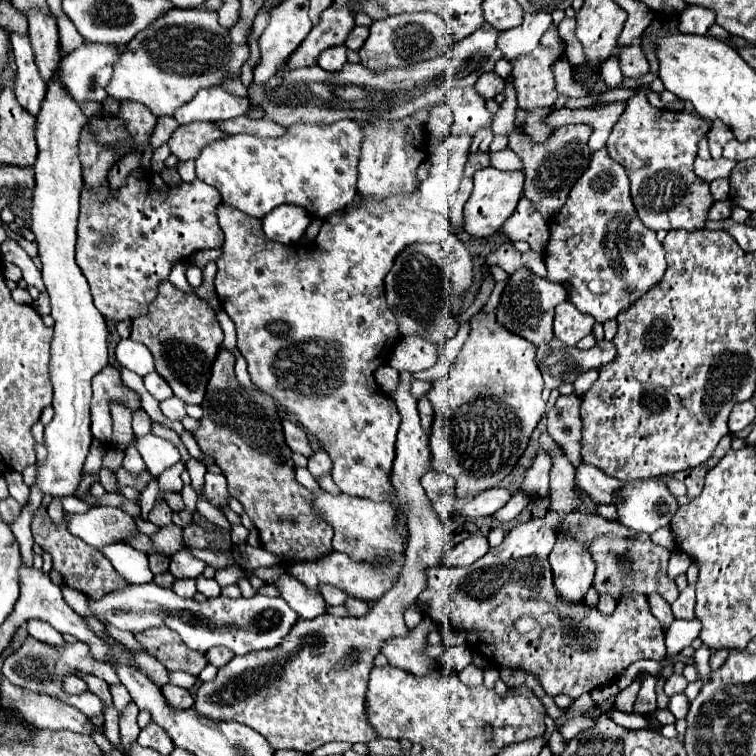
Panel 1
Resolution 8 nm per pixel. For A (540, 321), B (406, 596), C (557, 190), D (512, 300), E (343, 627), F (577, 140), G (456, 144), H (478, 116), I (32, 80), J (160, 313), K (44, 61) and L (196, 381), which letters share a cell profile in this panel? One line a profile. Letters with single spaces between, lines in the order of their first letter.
A D
B E
C F
G
H
I
J L
K

